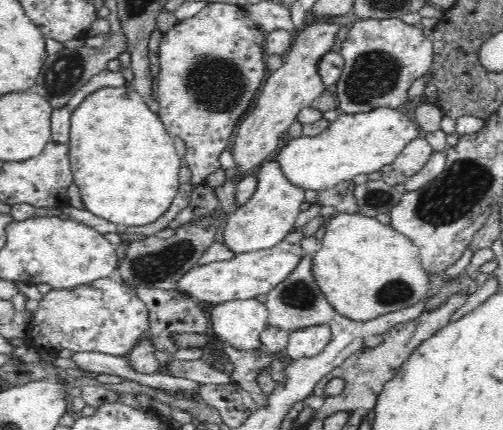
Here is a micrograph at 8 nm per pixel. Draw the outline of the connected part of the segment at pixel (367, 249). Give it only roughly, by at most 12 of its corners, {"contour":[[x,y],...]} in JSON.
{"contour":[[338,212],[311,253],[336,315],[370,321],[430,289],[408,236]]}

